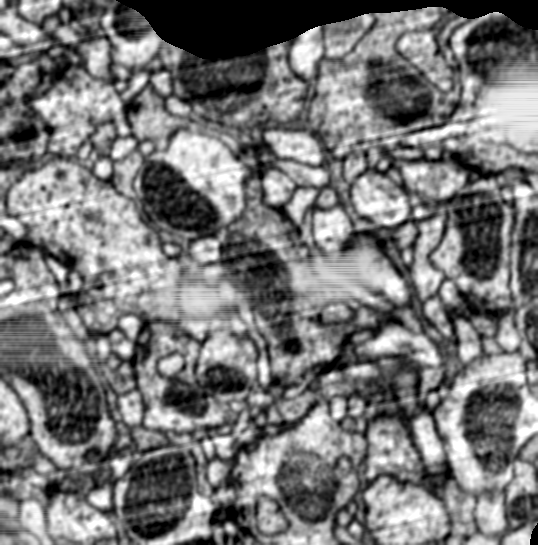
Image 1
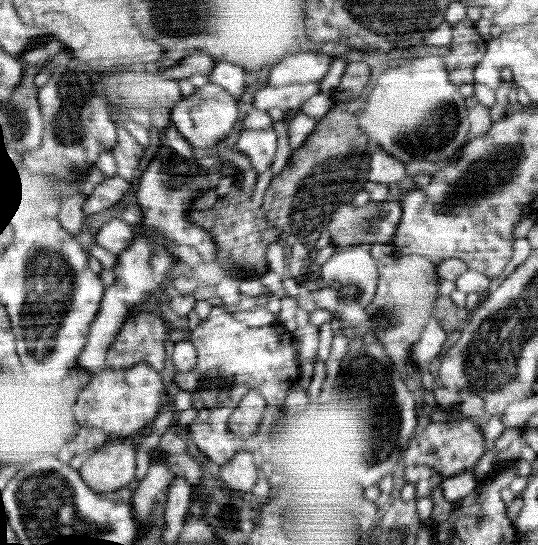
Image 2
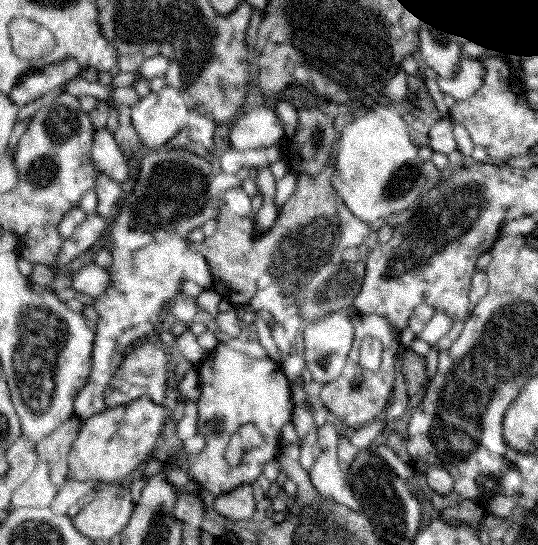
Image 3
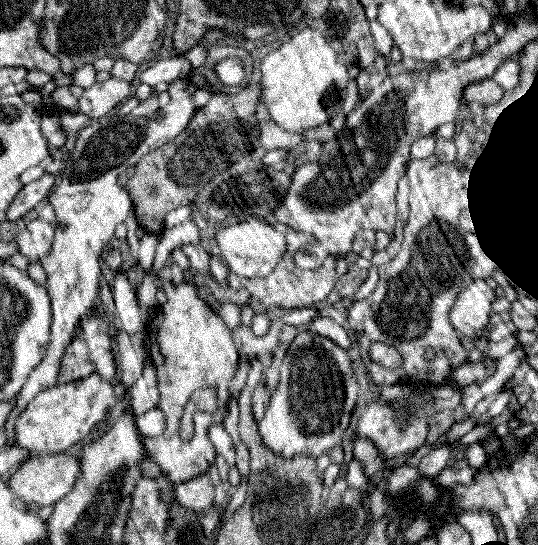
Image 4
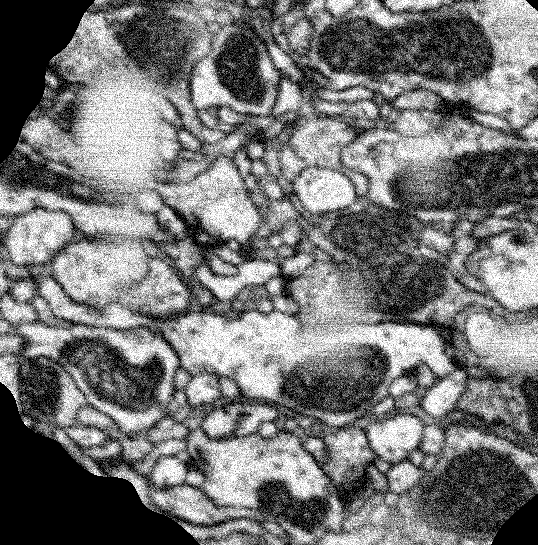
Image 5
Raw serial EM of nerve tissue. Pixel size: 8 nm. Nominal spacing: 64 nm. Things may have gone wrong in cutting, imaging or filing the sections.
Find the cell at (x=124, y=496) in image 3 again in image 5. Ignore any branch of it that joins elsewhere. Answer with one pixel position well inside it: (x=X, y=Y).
(x=36, y=237)

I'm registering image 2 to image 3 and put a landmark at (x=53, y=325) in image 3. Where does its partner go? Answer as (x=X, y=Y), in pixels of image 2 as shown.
(x=65, y=278)

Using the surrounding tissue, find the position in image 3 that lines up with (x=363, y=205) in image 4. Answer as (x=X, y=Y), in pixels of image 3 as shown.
(x=432, y=276)

